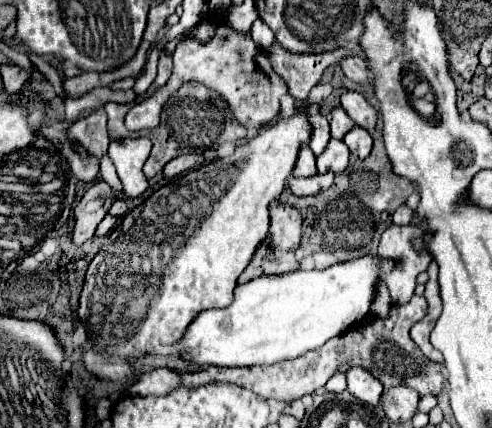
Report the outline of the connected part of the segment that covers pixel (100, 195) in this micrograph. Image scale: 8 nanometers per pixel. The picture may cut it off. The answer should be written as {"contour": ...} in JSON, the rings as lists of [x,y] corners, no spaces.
{"contour":[[[104,180],[96,182],[82,196],[82,200],[74,208],[74,232],[72,232],[74,244],[82,246],[86,240],[94,236],[98,224],[104,220],[114,200],[116,200],[114,190]]]}

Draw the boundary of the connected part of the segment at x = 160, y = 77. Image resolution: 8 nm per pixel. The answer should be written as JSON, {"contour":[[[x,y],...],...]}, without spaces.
{"contour":[[[162,48],[160,58],[158,58],[158,74],[156,74],[156,78],[154,78],[154,82],[152,82],[152,86],[150,86],[148,92],[162,88],[164,82],[170,78],[170,62],[172,62],[172,58],[168,54],[164,54],[164,48]]]}

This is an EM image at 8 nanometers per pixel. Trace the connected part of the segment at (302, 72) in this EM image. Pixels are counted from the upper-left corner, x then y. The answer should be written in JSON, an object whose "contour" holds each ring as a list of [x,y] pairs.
{"contour":[[[274,42],[270,48],[266,48],[266,54],[272,62],[274,72],[286,82],[288,86],[288,94],[294,100],[306,100],[310,90],[318,84],[322,72],[340,62],[346,54],[362,54],[360,46],[356,46],[354,50],[348,48],[340,48],[334,52],[324,52],[324,54],[292,54],[288,50],[284,50],[278,42]]]}

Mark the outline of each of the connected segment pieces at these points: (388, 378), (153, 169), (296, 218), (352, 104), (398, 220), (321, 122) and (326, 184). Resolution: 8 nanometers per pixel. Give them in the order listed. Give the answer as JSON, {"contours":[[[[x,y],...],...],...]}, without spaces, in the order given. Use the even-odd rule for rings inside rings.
{"contours":[[[[414,296],[404,306],[392,304],[386,318],[362,320],[358,326],[344,332],[342,336],[328,340],[322,348],[310,350],[308,354],[302,354],[300,358],[276,362],[272,366],[252,366],[252,368],[212,368],[212,366],[208,366],[206,370],[194,372],[194,374],[176,374],[172,370],[158,368],[158,370],[144,374],[128,392],[130,394],[168,394],[178,384],[196,388],[196,386],[208,384],[208,382],[232,382],[232,384],[238,384],[242,388],[256,392],[262,398],[296,400],[304,394],[312,394],[316,388],[322,388],[336,372],[346,372],[352,366],[362,366],[370,374],[374,374],[384,384],[384,388],[404,384],[404,386],[414,388],[420,396],[426,396],[426,394],[436,396],[444,384],[444,378],[440,372],[442,366],[424,358],[420,348],[410,338],[412,324],[426,316],[426,308],[428,306],[426,306],[424,296]]],[[[188,82],[184,84],[164,106],[162,116],[160,116],[160,126],[156,130],[150,132],[150,140],[154,142],[152,154],[144,164],[144,174],[146,178],[156,176],[158,172],[162,172],[162,168],[176,156],[180,154],[202,154],[210,148],[216,148],[220,144],[224,144],[226,140],[232,142],[232,132],[222,134],[222,122],[218,122],[220,118],[234,118],[232,112],[228,110],[228,104],[224,102],[224,98],[220,94],[216,94],[214,90],[208,90],[204,84],[200,82]],[[212,124],[220,124],[220,134],[216,134],[216,138],[212,138]]],[[[272,204],[270,206],[270,230],[268,236],[264,238],[264,244],[260,244],[256,248],[256,256],[252,256],[252,264],[248,264],[248,268],[244,270],[244,274],[240,274],[238,284],[250,282],[262,274],[270,276],[272,274],[288,274],[292,270],[300,268],[300,262],[296,260],[296,250],[300,246],[300,236],[302,236],[302,214],[296,212],[294,206],[290,204]]],[[[344,92],[340,96],[342,108],[348,112],[348,116],[354,120],[356,126],[362,126],[366,130],[372,130],[376,124],[376,110],[366,102],[366,98],[358,92]]],[[[406,204],[400,206],[400,210],[394,212],[394,224],[398,226],[408,226],[414,220],[414,210],[410,210]]],[[[322,114],[310,116],[308,122],[312,126],[312,136],[308,140],[308,146],[314,152],[314,156],[318,156],[326,148],[326,144],[330,142],[330,124]]],[[[314,174],[310,178],[290,178],[288,188],[294,196],[312,196],[324,188],[330,188],[334,174]]]]}

